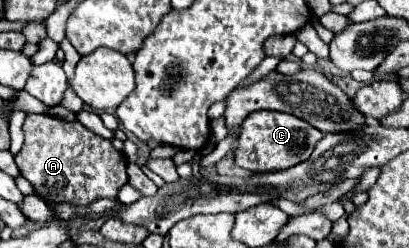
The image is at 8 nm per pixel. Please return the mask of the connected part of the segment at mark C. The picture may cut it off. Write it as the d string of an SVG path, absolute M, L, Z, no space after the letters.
M257 110L251 116L247 116L245 122L241 124L239 142L233 156L241 168L247 168L253 172L277 172L277 170L285 170L309 160L309 156L315 150L315 144L321 138L323 138L321 130L313 128L309 122L293 114Z

